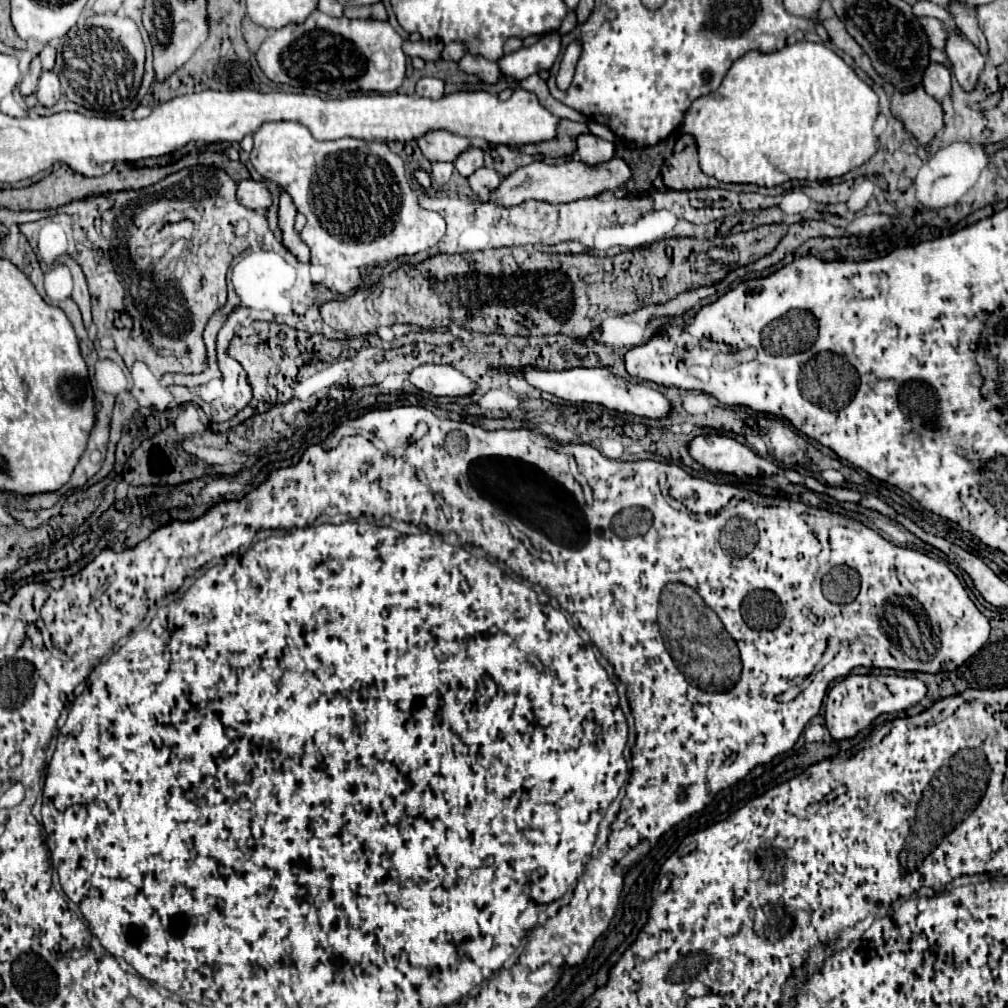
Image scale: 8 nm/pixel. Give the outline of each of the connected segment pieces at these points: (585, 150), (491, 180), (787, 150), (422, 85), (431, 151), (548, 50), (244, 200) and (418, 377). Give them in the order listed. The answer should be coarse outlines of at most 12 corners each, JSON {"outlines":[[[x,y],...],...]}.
{"outlines":[[[593,134],[577,136],[581,162],[595,166],[615,156],[615,144]],[[477,168],[469,186],[479,196],[487,196],[499,186],[493,168]],[[751,50],[681,130],[719,182],[831,180],[879,148],[833,50]],[[421,78],[417,82],[417,96],[441,98],[441,78]],[[451,132],[417,140],[431,162],[455,162],[471,140]],[[551,32],[533,46],[501,56],[503,74],[523,80],[551,70],[561,46]],[[241,180],[237,200],[245,208],[271,206],[263,180]],[[421,364],[409,380],[433,396],[469,396],[473,382],[445,364]]]}

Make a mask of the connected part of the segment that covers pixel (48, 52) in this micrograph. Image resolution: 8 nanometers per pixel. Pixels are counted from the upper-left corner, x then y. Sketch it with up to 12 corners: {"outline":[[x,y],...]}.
{"outline":[[45,44],[39,52],[45,70],[55,64],[55,48]]}

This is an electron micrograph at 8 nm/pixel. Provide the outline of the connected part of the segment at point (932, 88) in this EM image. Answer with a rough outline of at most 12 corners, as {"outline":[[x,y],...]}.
{"outline":[[931,62],[921,78],[925,92],[939,102],[951,92],[951,74]]}

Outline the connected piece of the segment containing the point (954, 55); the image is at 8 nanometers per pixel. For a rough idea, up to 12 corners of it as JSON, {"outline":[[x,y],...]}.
{"outline":[[949,34],[945,54],[965,90],[973,90],[985,56],[963,34]]}

